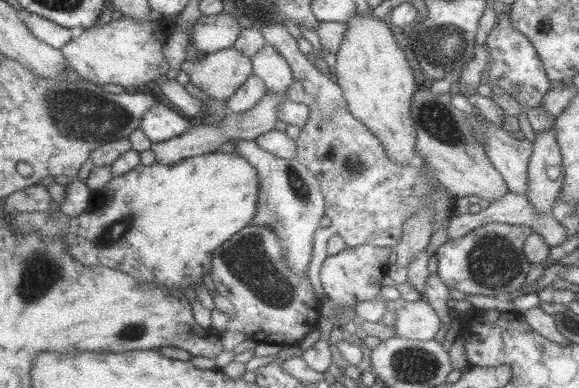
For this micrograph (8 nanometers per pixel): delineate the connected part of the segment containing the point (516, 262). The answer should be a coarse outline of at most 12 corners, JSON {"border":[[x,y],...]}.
{"border":[[491,222],[436,250],[449,289],[502,297],[534,265],[527,226]]}

